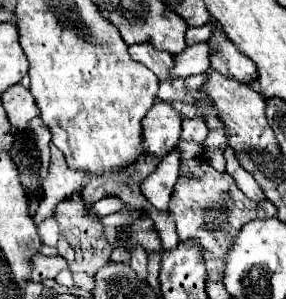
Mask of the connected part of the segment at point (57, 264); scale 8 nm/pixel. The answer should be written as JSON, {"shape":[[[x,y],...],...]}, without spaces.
{"shape":[[[36,254],[30,258],[32,262],[32,274],[28,276],[28,280],[34,280],[34,282],[42,282],[46,278],[54,278],[60,270],[66,270],[68,264],[64,264],[64,258],[62,256],[42,256],[42,254]]]}

